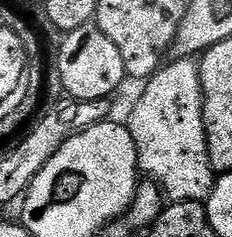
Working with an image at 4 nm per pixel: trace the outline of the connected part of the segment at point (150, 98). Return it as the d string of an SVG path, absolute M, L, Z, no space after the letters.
M180 58L175 61L177 64L171 64L171 62L165 63L160 69L158 69L151 78L149 78L143 85L144 93L136 100L136 105L132 108L132 113L126 117L126 123L130 134L134 138L134 146L136 147L136 153L138 154L138 166L141 173L149 177L153 183L157 183L163 192L163 195L171 202L176 203L178 201L198 201L203 203L207 201L208 196L213 190L215 184L216 171L212 167L211 160L208 154L208 135L204 129L204 87L200 85L200 66L199 63L193 62L188 58Z

